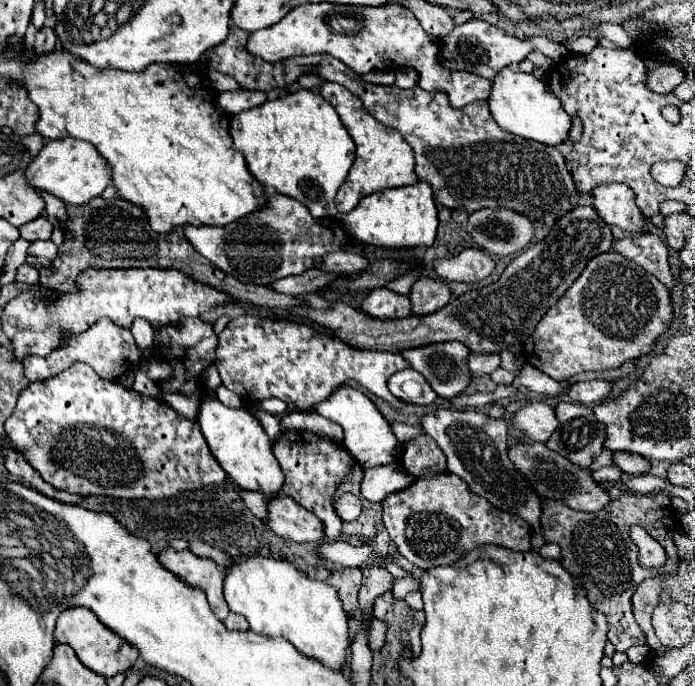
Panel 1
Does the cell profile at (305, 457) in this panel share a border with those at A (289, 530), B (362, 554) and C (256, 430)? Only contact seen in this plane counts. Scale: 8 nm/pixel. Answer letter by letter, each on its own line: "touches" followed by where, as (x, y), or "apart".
A: touches (307, 509)
B: touches (348, 543)
C: touches (279, 465)

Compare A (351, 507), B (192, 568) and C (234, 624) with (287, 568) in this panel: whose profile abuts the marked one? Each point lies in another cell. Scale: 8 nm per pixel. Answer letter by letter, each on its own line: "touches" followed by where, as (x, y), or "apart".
A: apart
B: touches (223, 592)
C: touches (242, 616)

